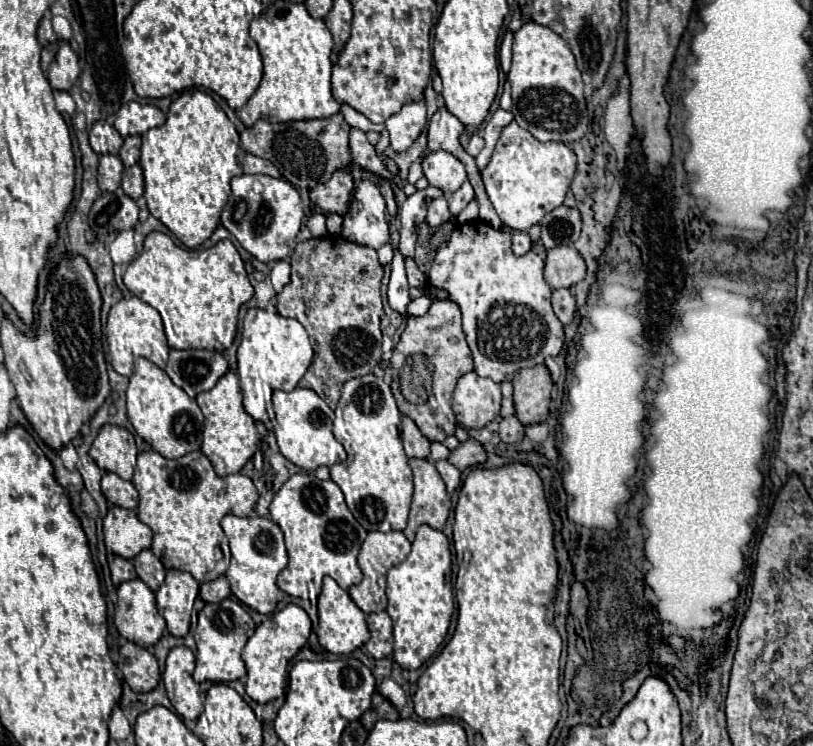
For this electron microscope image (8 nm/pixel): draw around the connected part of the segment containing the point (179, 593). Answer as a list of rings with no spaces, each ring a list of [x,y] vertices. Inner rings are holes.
[[[168,570],[164,584],[156,592],[158,612],[166,620],[172,636],[186,636],[190,630],[190,612],[200,584],[182,570]]]

